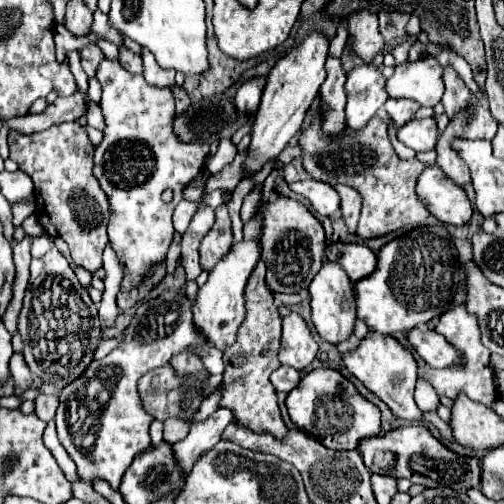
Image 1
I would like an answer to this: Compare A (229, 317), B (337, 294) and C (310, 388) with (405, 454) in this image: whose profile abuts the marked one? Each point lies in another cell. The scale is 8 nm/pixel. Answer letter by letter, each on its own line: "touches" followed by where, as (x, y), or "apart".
A: apart
B: apart
C: touches (366, 437)

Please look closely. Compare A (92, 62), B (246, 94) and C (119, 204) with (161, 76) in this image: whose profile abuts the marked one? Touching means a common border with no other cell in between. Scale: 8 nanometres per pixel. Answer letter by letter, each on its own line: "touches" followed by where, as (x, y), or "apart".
A: apart
B: apart
C: touches (152, 85)

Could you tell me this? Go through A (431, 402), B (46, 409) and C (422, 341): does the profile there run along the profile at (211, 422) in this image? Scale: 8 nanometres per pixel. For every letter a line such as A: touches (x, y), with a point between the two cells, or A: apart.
A: apart
B: apart
C: apart

